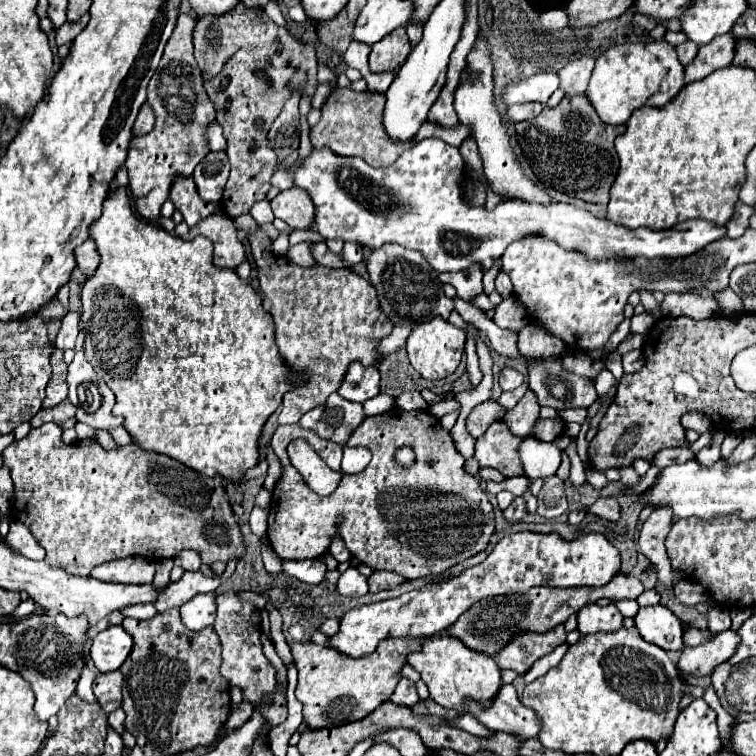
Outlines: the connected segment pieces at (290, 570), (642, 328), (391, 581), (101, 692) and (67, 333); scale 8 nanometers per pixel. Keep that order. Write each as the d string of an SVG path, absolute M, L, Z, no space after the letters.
M321 558L309 562L283 562L283 572L305 582L305 584L321 584L327 574L327 566Z
M643 312L643 314L635 314L631 318L631 330L629 334L645 334L649 328L653 326L653 316Z
M377 570L377 572L373 572L373 576L369 576L369 592L391 590L391 588L395 588L395 586L403 584L403 582L405 582L405 578L401 578L399 574Z
M119 670L97 674L93 682L93 694L107 714L121 706L121 684L123 684L123 674Z
M69 312L69 314L63 318L61 330L59 330L57 340L55 340L55 348L59 348L59 350L75 348L77 334L79 334L79 314L77 314L77 312Z

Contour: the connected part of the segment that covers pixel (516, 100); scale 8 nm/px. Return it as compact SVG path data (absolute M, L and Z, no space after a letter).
M543 72L535 74L533 78L521 80L521 82L511 82L503 90L503 102L505 104L523 104L523 102L539 102L547 104L551 94L559 88L559 78L553 72Z

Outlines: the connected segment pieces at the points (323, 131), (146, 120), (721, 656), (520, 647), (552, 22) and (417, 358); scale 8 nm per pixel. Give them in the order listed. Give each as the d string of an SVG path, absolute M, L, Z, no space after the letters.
M333 90L321 110L321 120L309 132L313 148L329 146L337 156L359 156L375 168L385 168L393 164L393 160L397 160L397 154L401 154L401 150L413 146L413 140L407 144L397 144L385 138L383 134L385 130L381 126L383 106L385 106L383 94L365 92L363 102L347 102L347 90Z
M145 104L137 116L137 122L133 126L133 134L135 136L143 136L147 132L153 130L153 124L155 124L155 114L153 114L153 108L149 104Z
M727 630L701 646L695 646L695 648L685 646L683 656L679 660L679 670L683 674L691 674L697 678L707 676L715 670L715 666L727 662L735 654L739 644L741 644L739 634L733 630Z
M557 626L545 634L519 634L505 650L501 650L501 654L495 654L495 662L499 668L511 668L519 674L525 674L535 660L563 644L565 636L563 626Z
M561 8L547 10L547 12L541 14L539 22L545 30L561 30L569 24L569 14L567 14L567 10L561 10Z
M433 318L431 322L419 324L407 338L409 362L425 380L441 380L451 376L459 366L463 348L465 348L465 332L445 322L443 318Z

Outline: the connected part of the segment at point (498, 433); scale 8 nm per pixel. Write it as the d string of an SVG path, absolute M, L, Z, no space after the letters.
M493 422L489 430L477 440L475 458L481 466L499 470L505 478L523 476L523 464L519 460L519 444L523 438L511 434L505 422Z

